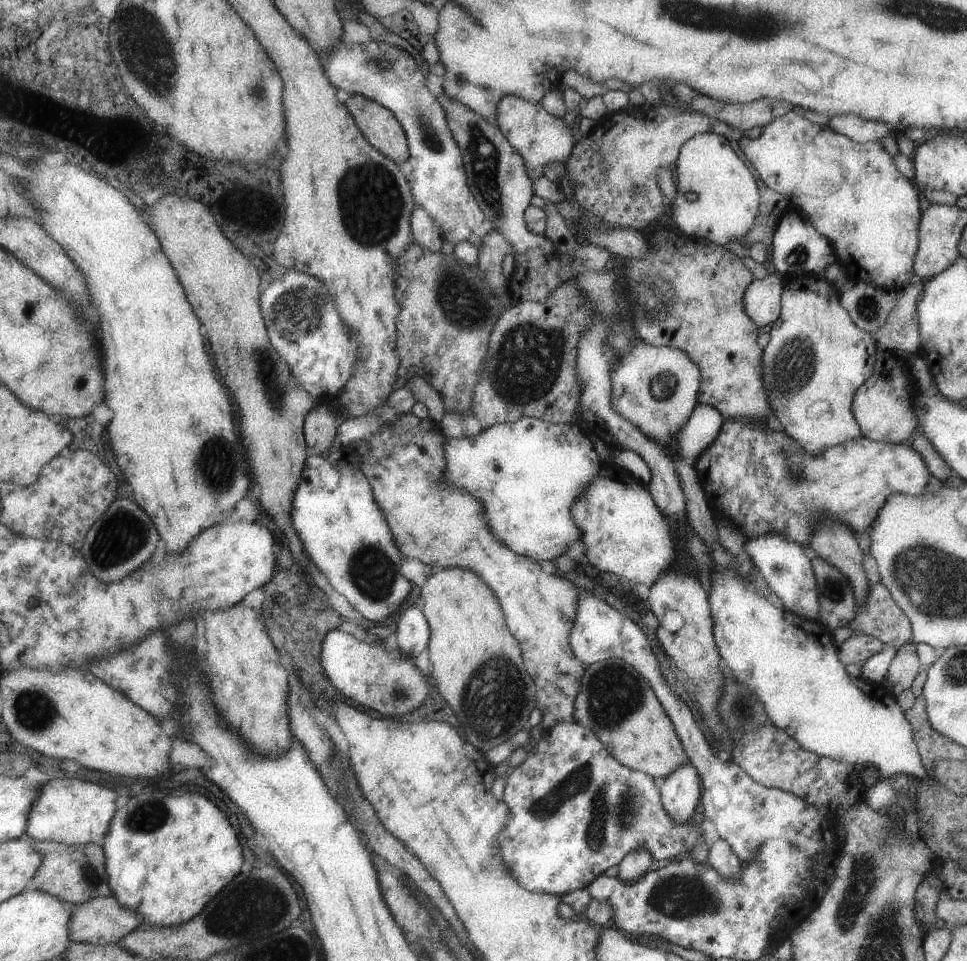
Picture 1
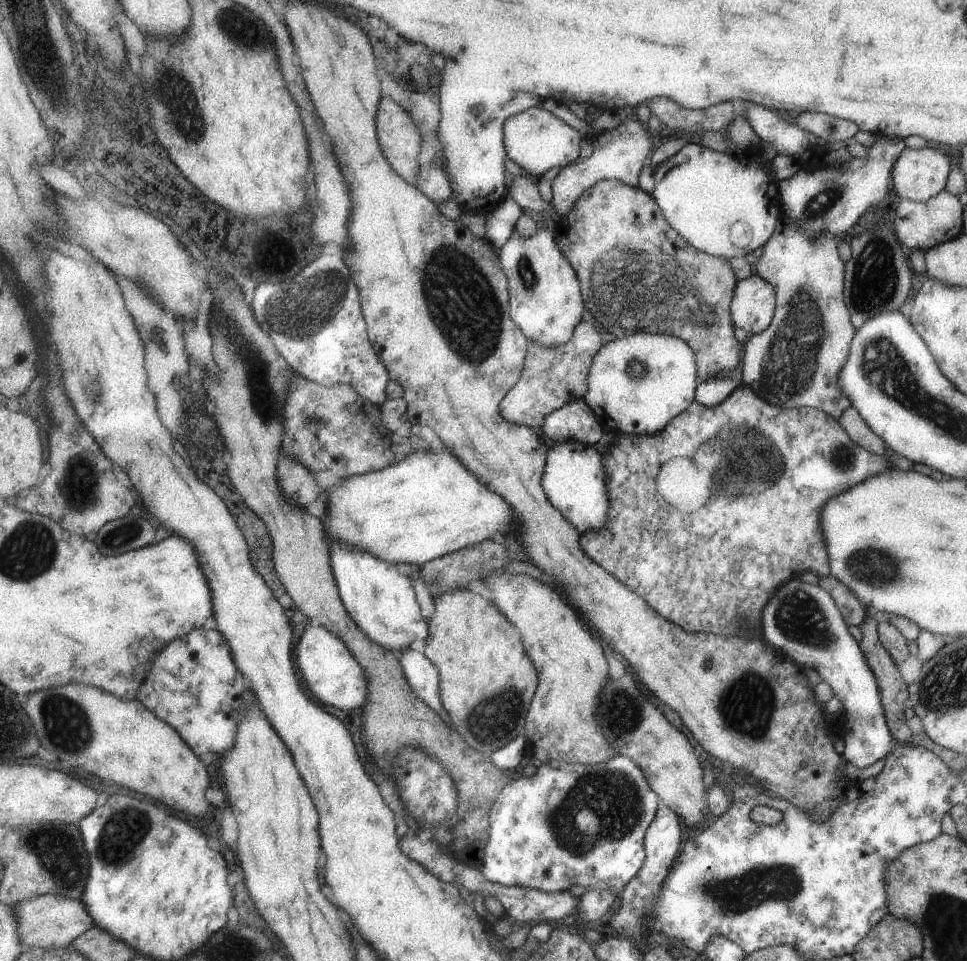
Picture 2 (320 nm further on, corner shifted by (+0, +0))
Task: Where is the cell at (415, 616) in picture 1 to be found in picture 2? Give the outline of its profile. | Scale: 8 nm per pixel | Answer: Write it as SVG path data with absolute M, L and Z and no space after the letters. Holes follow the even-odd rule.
M408 649L400 654L400 661L413 690L435 710L444 708L439 667L425 654Z

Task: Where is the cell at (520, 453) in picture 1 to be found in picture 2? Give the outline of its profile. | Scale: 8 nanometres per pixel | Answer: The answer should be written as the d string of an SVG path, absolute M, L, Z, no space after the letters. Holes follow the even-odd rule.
M445 447L441 451L432 451L431 449L421 449L411 453L408 457L402 461L397 461L388 467L371 471L370 473L363 473L362 475L355 475L353 477L346 477L334 487L331 487L325 491L324 498L321 502L321 512L318 512L324 522L326 532L329 532L328 536L333 536L335 541L339 543L346 543L356 549L359 548L364 551L369 551L371 554L382 558L384 561L402 566L402 565L424 565L426 562L433 560L434 558L454 553L455 551L463 548L467 549L471 545L475 544L479 547L479 544L484 543L489 539L497 539L495 534L507 532L511 530L511 522L513 517L516 517L514 508L499 494L493 494L487 486L483 486L477 476L473 472L469 472L453 452L445 450Z

